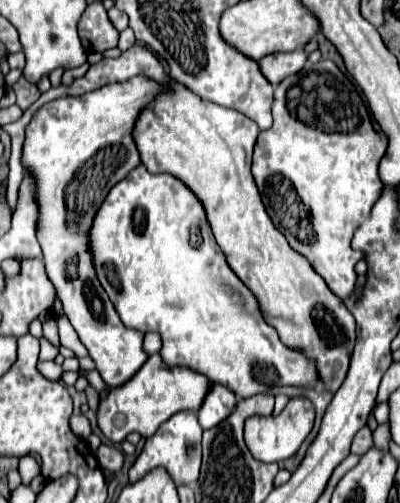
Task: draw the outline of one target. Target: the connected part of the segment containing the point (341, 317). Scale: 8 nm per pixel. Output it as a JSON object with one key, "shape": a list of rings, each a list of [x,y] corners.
{"shape":[[[133,45],[131,49],[123,51],[123,55],[119,59],[101,59],[99,63],[91,65],[89,71],[81,79],[75,79],[75,83],[69,87],[69,95],[83,95],[83,93],[99,89],[107,83],[125,81],[125,79],[131,79],[141,73],[159,81],[159,83],[173,83],[171,93],[159,95],[139,115],[139,119],[135,123],[133,137],[137,141],[137,149],[141,153],[143,165],[147,167],[149,173],[169,173],[175,179],[181,179],[193,191],[193,195],[197,195],[197,199],[205,207],[207,221],[213,229],[213,235],[215,235],[219,247],[223,249],[223,253],[227,257],[229,267],[233,271],[237,271],[237,277],[257,295],[265,321],[269,321],[277,329],[277,333],[285,345],[299,349],[299,351],[309,351],[317,359],[317,369],[319,369],[323,385],[329,387],[331,391],[337,391],[341,387],[345,373],[349,369],[349,363],[351,363],[351,353],[355,347],[355,319],[353,319],[351,311],[345,307],[345,303],[329,291],[325,281],[313,271],[313,267],[303,259],[303,255],[295,253],[289,247],[285,235],[281,231],[277,231],[273,221],[269,219],[265,205],[261,201],[261,195],[257,191],[255,179],[251,175],[251,155],[253,155],[253,145],[255,145],[259,127],[249,117],[245,117],[233,109],[225,109],[219,105],[207,105],[205,99],[201,99],[199,95],[189,91],[185,85],[169,79],[163,71],[163,65],[159,63],[159,59],[143,45]]]}

